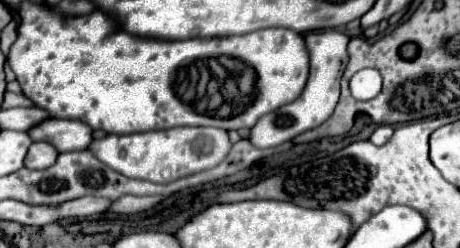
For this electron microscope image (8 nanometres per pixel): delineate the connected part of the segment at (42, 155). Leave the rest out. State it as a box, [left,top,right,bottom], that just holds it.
[25,141,59,169]

